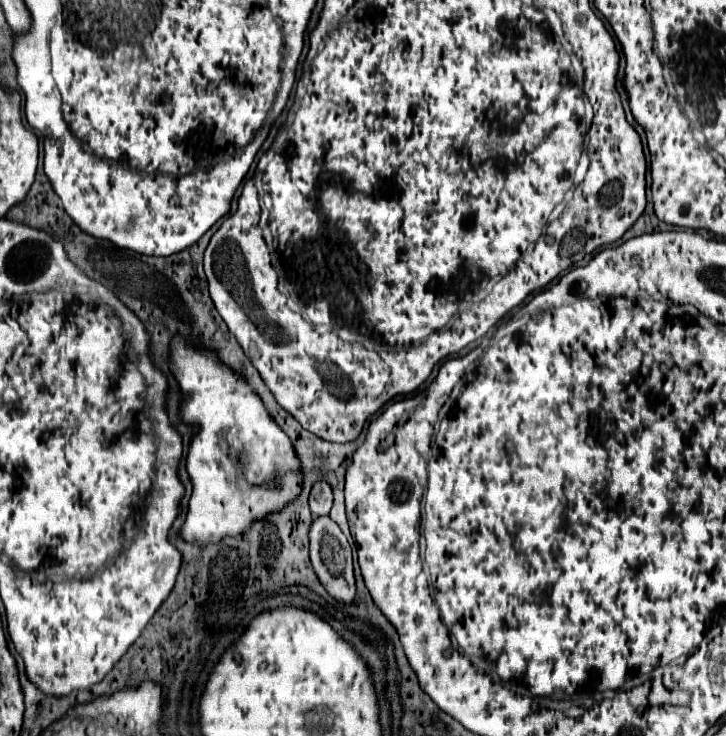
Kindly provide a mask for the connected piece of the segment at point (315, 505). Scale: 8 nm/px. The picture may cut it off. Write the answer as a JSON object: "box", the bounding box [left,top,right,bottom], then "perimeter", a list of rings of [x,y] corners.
{"box":[310,481,332,517],"perimeter":[[[320,481],[312,487],[312,493],[310,493],[310,511],[314,517],[322,517],[322,515],[328,515],[330,509],[332,509],[332,489],[328,483]]]}

